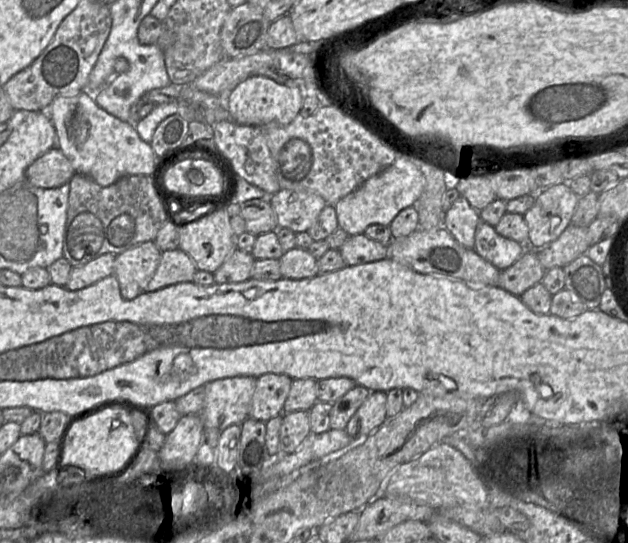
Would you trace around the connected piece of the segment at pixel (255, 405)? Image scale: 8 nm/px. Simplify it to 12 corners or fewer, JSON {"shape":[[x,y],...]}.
{"shape":[[257,378],[250,417],[261,422],[283,413],[292,378]]}

